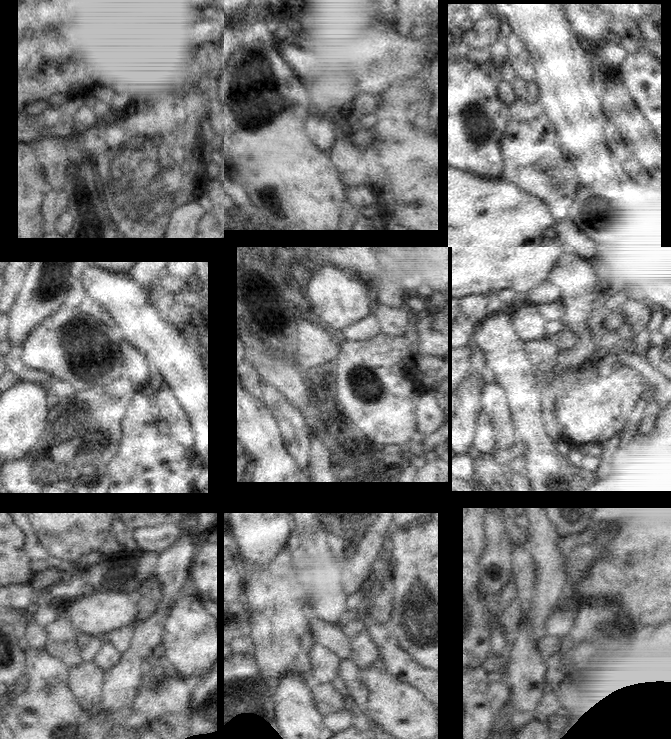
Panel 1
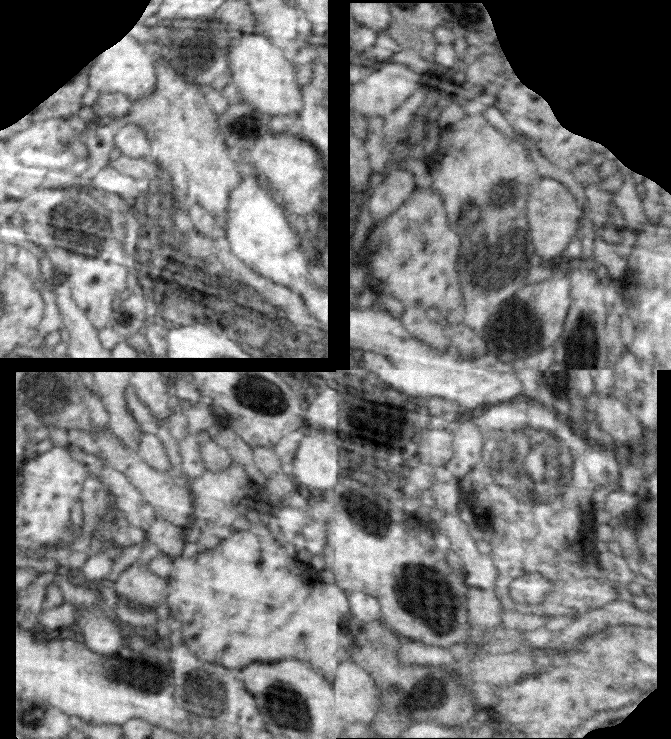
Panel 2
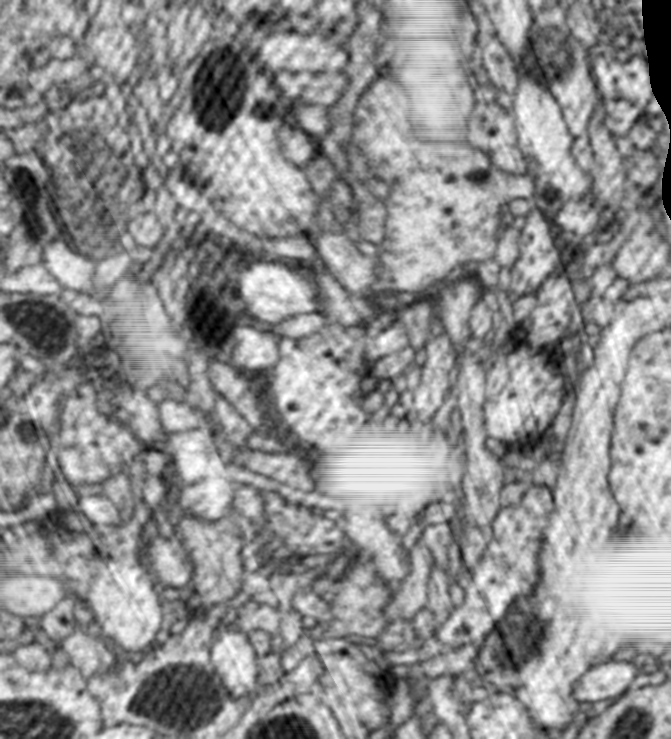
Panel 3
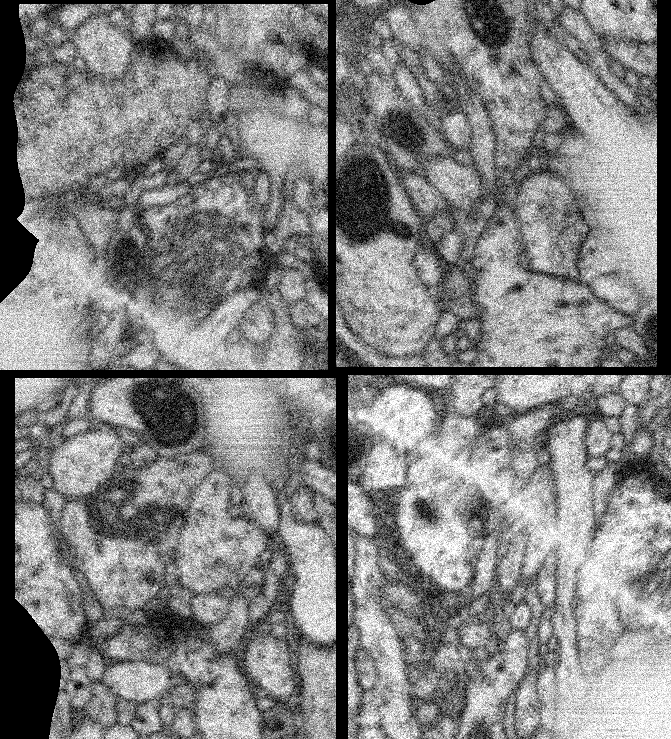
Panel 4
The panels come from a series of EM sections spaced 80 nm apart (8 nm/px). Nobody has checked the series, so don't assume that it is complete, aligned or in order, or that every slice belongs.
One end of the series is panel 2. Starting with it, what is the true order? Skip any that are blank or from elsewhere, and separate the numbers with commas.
2, 1, 4, 3

